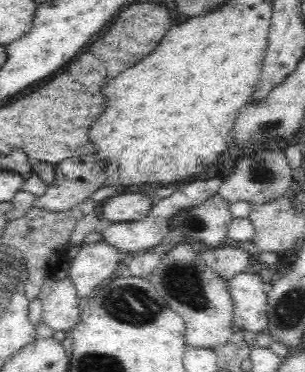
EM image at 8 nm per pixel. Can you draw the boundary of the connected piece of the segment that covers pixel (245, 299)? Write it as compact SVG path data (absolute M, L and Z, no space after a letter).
M246 271L228 280L228 291L233 301L233 322L236 330L250 330L255 333L268 327L268 294L264 291L264 281L258 273Z

